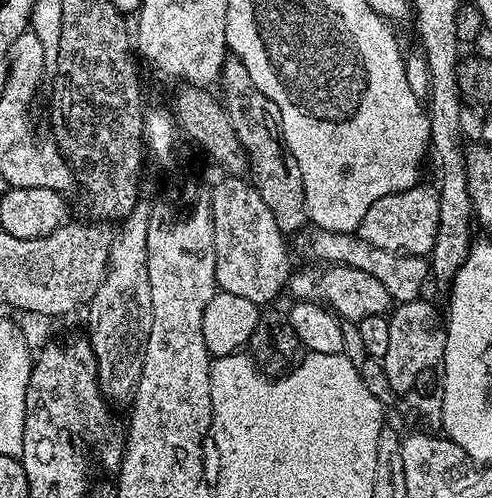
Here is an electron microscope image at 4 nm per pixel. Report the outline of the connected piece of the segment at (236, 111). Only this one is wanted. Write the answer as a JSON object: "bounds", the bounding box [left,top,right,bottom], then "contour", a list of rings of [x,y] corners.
{"bounds":[219,58,307,236],"contour":[[[236,58],[226,59],[221,68],[220,84],[219,96],[231,120],[231,126],[234,127],[235,137],[246,152],[247,172],[251,183],[263,198],[263,202],[267,202],[271,214],[275,214],[275,222],[281,232],[291,236],[307,224],[305,191],[303,174],[299,174],[299,162],[295,162],[295,158],[285,147],[277,107],[257,89],[255,82],[251,82],[247,68]]]}

